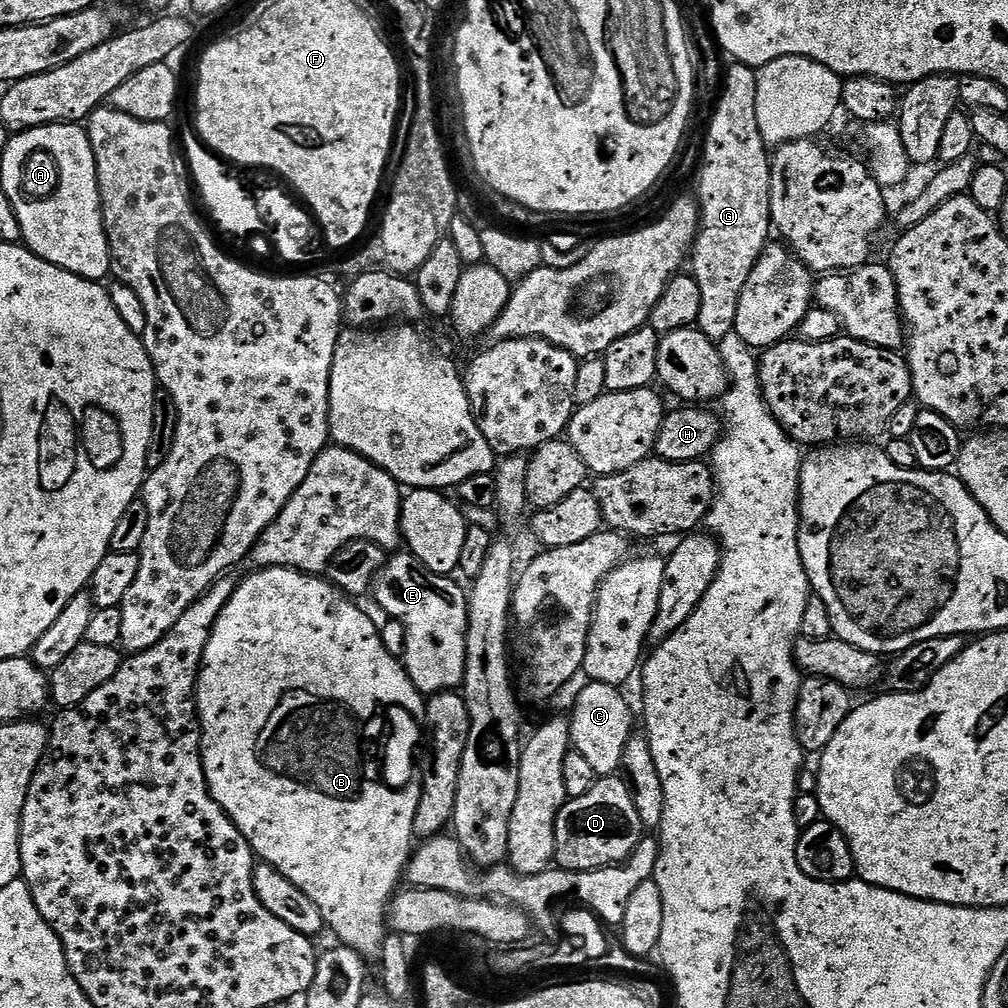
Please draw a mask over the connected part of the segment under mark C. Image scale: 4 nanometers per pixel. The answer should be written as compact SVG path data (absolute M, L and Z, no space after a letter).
M589 681L585 683L575 700L575 706L570 710L569 721L569 743L576 751L583 754L589 760L598 778L615 775L620 769L622 754L625 752L626 742L633 735L632 712L626 702L623 692L617 685Z

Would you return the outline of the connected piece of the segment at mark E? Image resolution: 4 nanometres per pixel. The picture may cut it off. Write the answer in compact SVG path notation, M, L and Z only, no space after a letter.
M403 554L385 563L384 569L376 576L371 595L385 617L402 622L406 630L406 646L402 663L408 670L408 677L414 686L425 694L451 692L459 689L464 682L466 670L466 634L468 633L468 592L455 584L452 576L439 576L430 571L417 556Z

